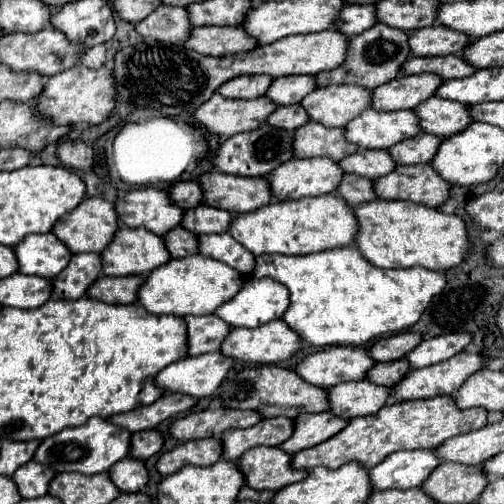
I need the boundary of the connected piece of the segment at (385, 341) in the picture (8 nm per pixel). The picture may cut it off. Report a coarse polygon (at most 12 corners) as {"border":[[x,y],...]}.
{"border":[[400,332],[380,338],[370,356],[376,362],[392,362],[412,352],[424,336]]}

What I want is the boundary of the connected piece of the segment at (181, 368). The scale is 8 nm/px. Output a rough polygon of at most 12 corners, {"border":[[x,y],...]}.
{"border":[[220,352],[166,366],[156,384],[204,398],[222,384],[234,360]]}

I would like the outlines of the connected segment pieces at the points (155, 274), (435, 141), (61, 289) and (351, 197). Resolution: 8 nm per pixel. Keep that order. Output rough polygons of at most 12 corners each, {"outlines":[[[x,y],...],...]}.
{"outlines":[[[196,254],[152,270],[152,314],[212,314],[246,278]],[[420,132],[390,148],[398,164],[430,162],[444,138]],[[74,254],[54,298],[76,300],[102,274],[100,254]],[[346,174],[336,192],[352,208],[378,198],[374,180]]]}

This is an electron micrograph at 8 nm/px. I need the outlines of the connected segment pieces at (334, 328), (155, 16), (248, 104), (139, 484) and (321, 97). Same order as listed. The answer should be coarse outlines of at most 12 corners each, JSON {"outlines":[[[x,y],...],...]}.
{"outlines":[[[356,246],[262,254],[314,346],[416,324],[446,274],[382,270]],[[158,6],[136,24],[138,34],[158,42],[190,36],[186,8]],[[216,92],[194,112],[208,132],[230,138],[262,126],[276,104]],[[128,456],[110,468],[122,492],[140,492],[150,474],[142,460]],[[358,84],[318,88],[302,100],[312,122],[346,126],[372,106]]]}

